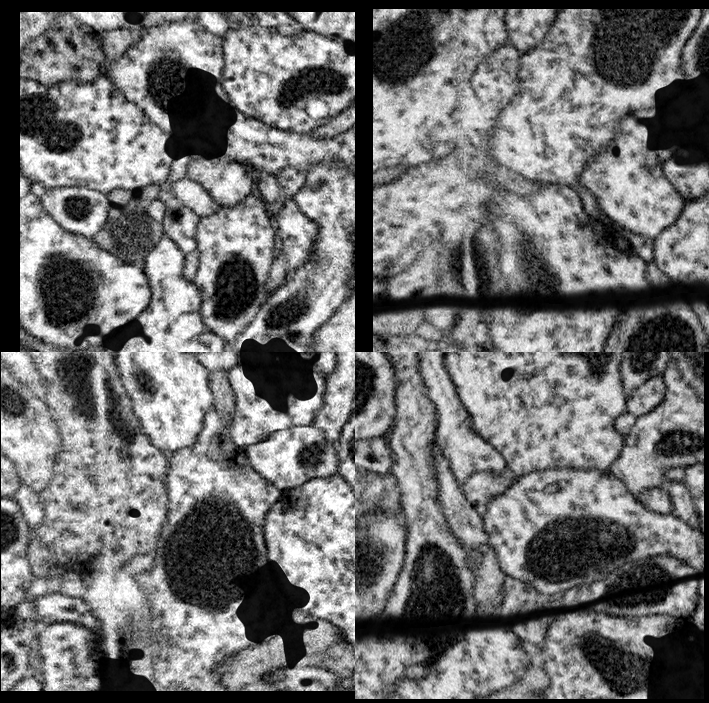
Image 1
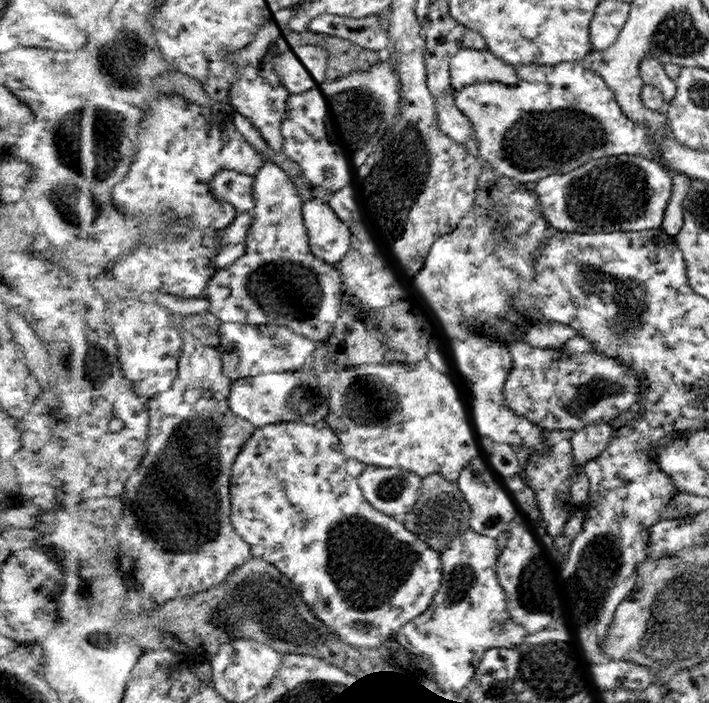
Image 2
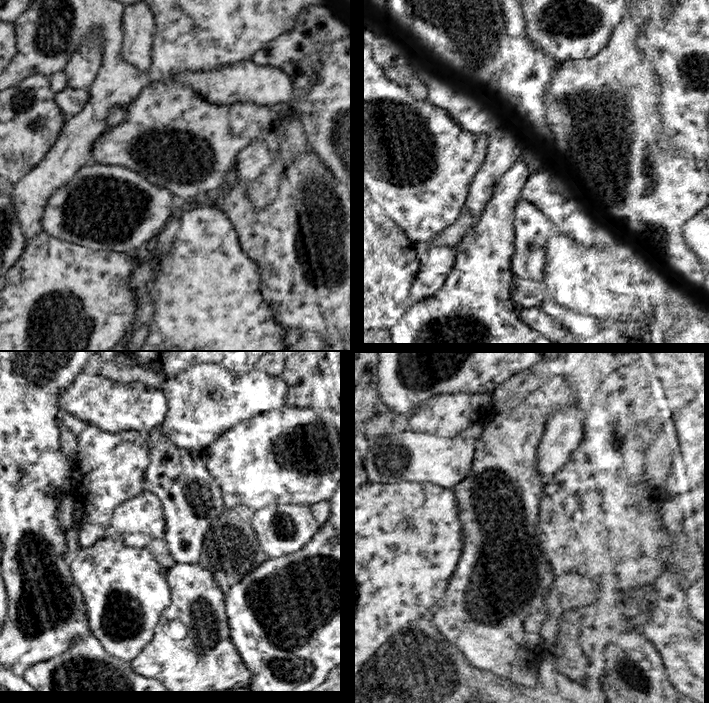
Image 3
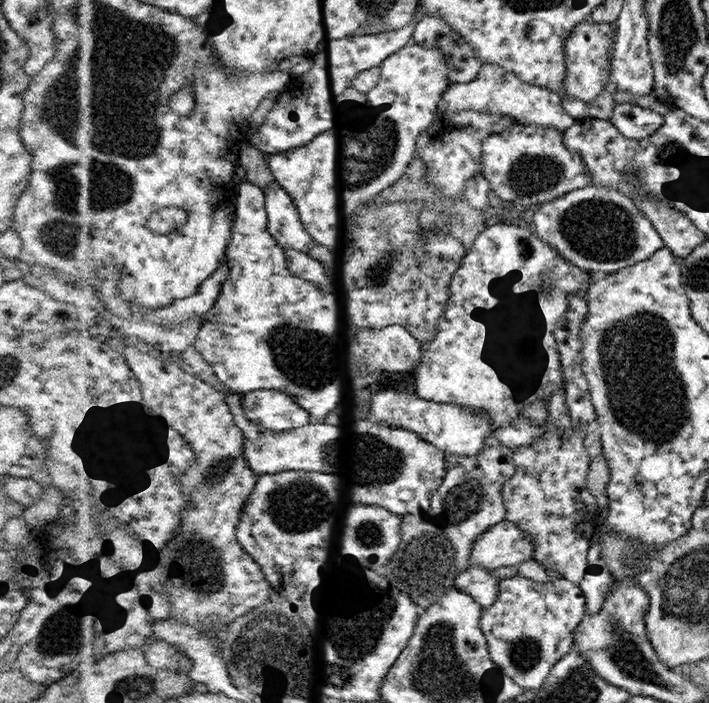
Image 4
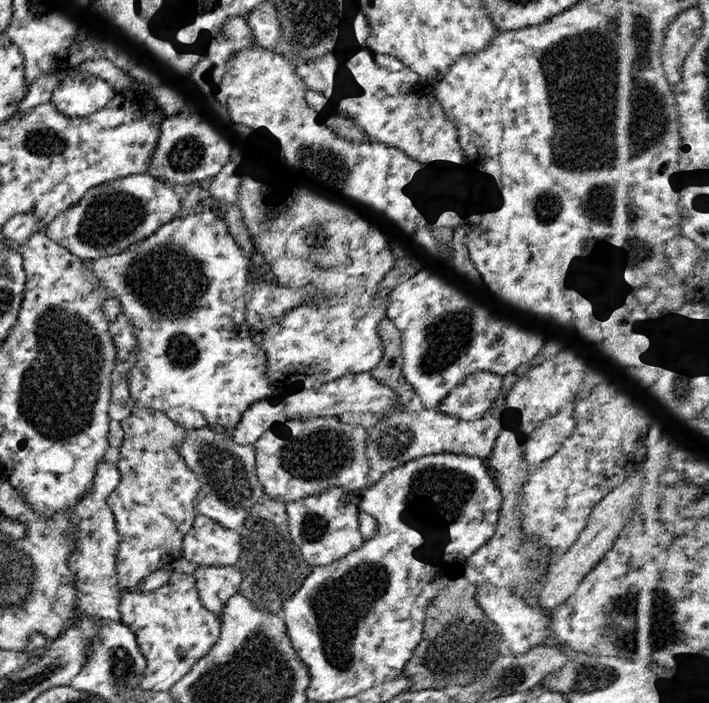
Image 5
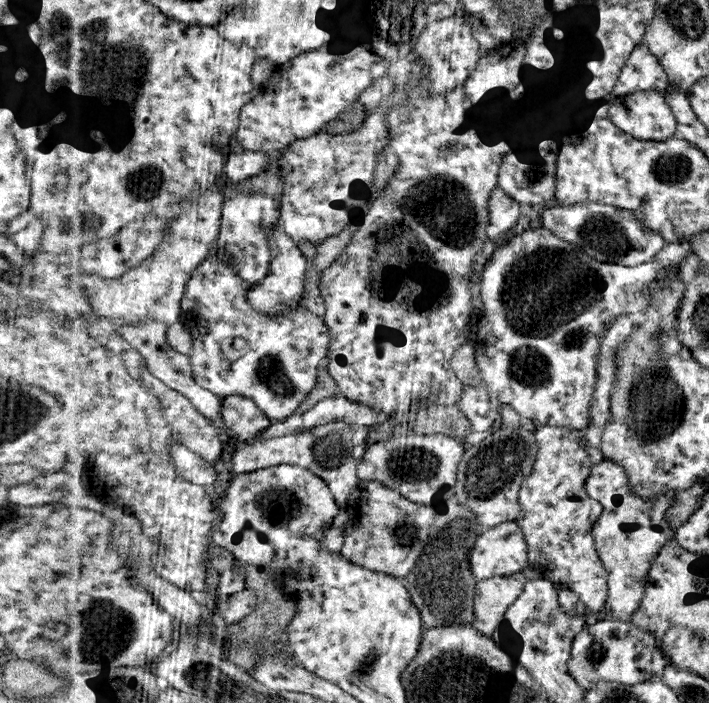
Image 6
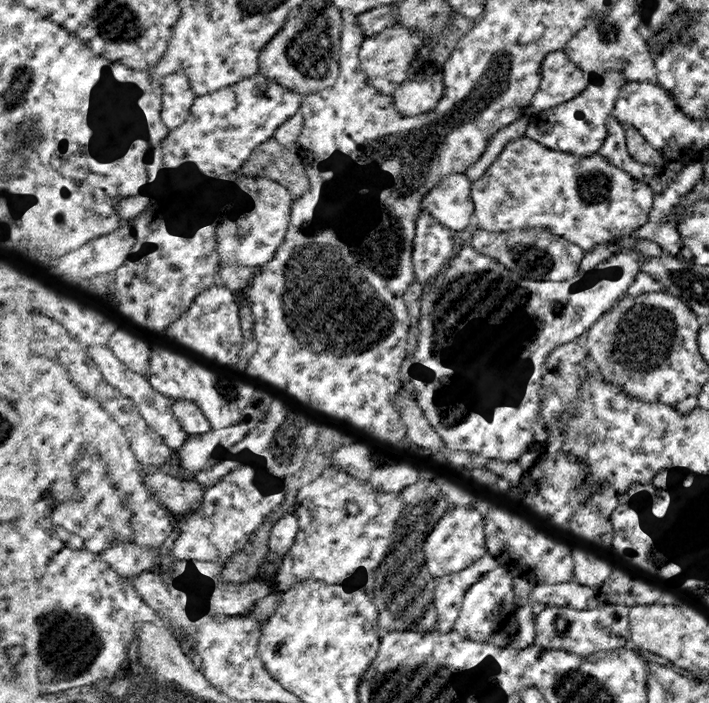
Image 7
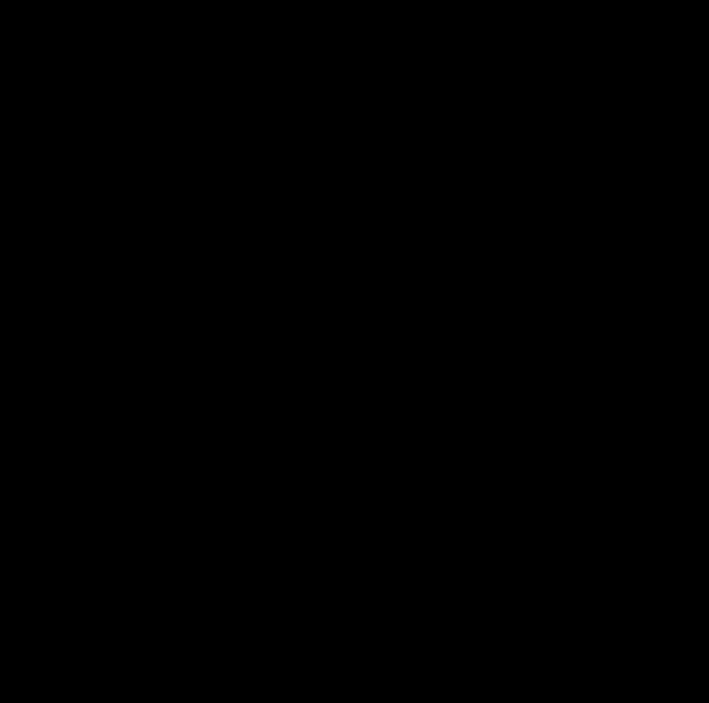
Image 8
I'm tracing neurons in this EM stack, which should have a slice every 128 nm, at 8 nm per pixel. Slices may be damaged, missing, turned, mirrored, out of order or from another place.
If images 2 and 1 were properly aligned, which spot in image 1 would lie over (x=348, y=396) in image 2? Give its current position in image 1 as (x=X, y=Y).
(x=29, y=116)

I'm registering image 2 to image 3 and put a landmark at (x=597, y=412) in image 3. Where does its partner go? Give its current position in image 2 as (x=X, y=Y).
(x=116, y=341)

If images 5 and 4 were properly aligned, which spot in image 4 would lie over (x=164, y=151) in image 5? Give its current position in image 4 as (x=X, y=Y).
(x=549, y=171)

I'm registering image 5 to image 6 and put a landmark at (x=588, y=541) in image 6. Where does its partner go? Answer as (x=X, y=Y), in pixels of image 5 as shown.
(x=125, y=535)

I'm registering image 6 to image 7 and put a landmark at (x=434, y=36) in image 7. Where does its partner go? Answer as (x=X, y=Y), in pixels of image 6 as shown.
(x=515, y=18)

